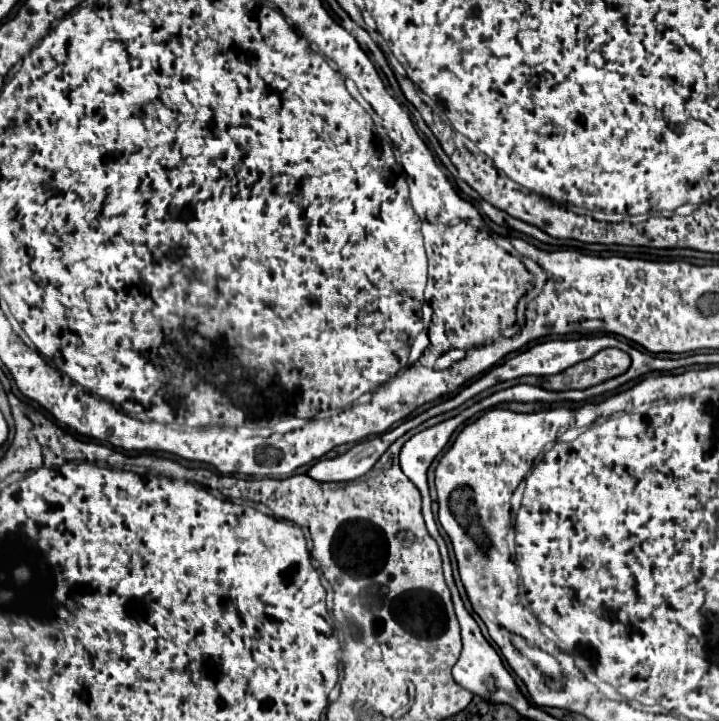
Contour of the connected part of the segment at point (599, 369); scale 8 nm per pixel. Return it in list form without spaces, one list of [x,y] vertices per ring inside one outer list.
[[[605,348],[597,352],[597,356],[583,360],[581,364],[575,364],[561,374],[537,378],[537,380],[531,378],[531,382],[547,390],[581,390],[581,388],[599,384],[601,380],[623,374],[629,368],[629,364],[631,364],[631,358],[627,352],[617,348]]]

